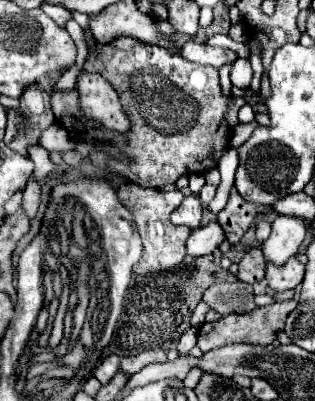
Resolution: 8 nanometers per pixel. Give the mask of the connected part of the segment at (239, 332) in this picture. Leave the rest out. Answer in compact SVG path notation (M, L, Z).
M286 300L286 302L276 302L272 306L264 306L264 308L256 308L250 314L230 314L230 316L222 316L218 322L214 324L202 324L198 328L198 348L202 352L214 350L214 348L222 348L228 344L260 344L260 346L268 346L274 340L274 332L284 328L286 316L296 308L296 300Z

